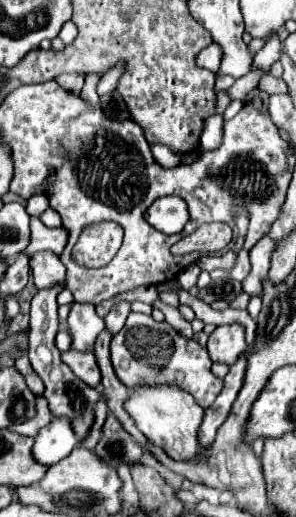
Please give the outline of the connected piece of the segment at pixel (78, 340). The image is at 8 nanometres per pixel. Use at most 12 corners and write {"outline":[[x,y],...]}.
{"outline":[[72,303],[72,349],[92,353],[104,319],[94,305]]}

